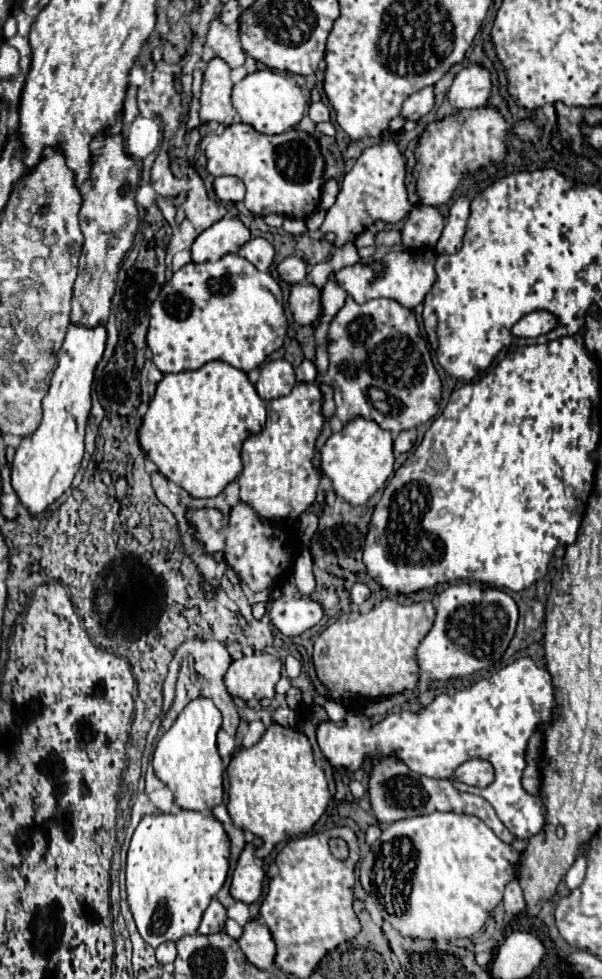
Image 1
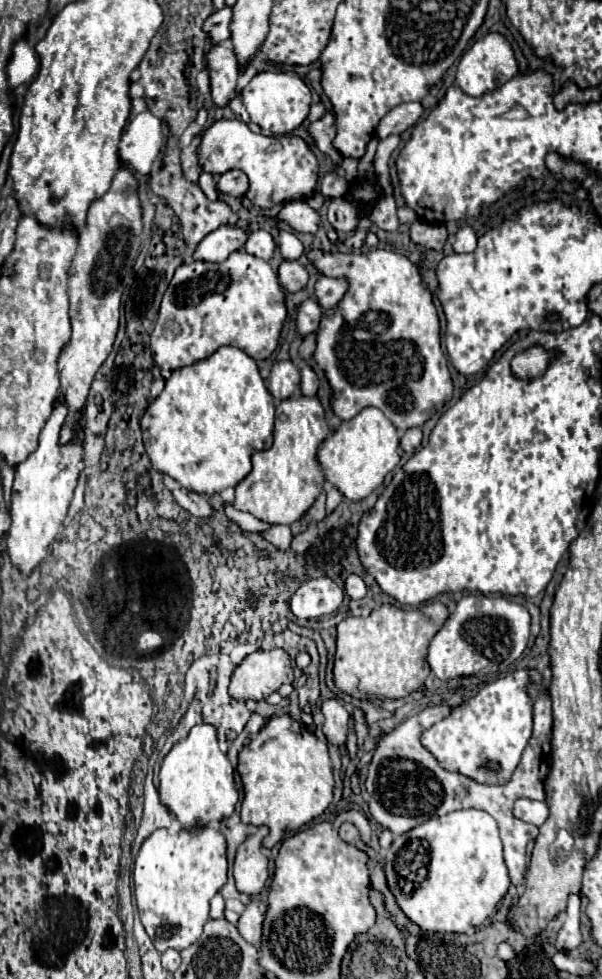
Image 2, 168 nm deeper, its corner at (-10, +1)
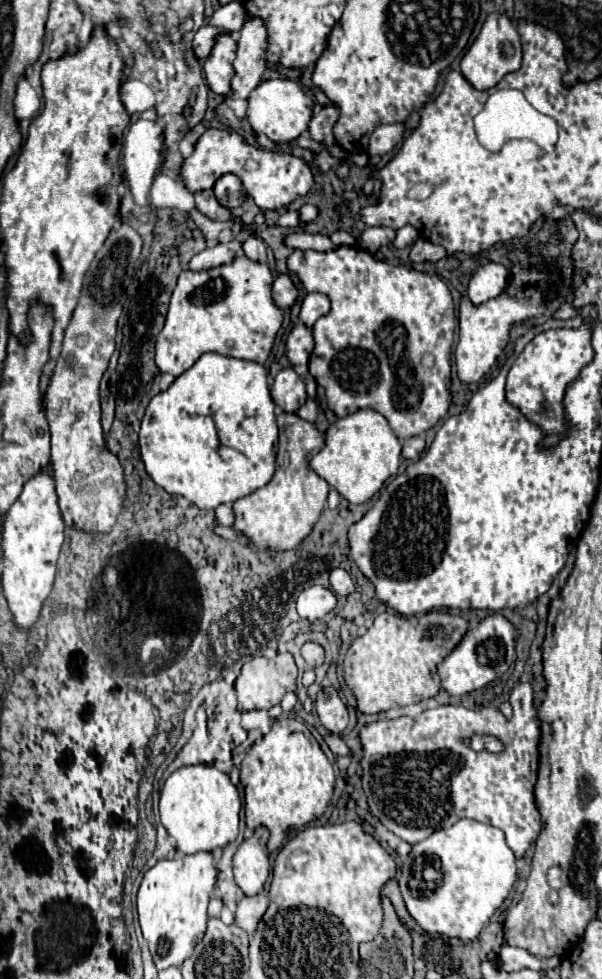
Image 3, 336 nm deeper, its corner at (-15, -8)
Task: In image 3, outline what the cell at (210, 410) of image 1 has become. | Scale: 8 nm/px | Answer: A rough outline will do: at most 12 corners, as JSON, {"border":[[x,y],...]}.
{"border":[[204,353],[138,437],[170,495],[216,509],[276,471],[266,369]]}

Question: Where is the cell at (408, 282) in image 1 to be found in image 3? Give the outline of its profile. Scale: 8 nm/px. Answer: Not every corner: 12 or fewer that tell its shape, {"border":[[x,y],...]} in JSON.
{"border":[[308,293],[300,307],[300,321],[312,327],[328,313],[326,295]]}

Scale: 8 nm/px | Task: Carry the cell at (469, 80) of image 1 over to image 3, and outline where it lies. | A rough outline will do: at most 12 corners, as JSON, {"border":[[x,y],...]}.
{"border":[[490,13],[460,61],[476,89],[494,87],[522,63],[520,35]]}

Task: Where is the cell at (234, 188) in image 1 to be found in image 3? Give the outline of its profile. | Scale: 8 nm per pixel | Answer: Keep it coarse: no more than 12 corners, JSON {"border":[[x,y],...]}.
{"border":[[232,173],[214,185],[220,205],[236,209],[244,201],[242,181]]}

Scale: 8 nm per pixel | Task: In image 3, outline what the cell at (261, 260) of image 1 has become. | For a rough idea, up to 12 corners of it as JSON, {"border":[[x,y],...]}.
{"border":[[248,237],[242,251],[248,259],[266,263],[266,245]]}

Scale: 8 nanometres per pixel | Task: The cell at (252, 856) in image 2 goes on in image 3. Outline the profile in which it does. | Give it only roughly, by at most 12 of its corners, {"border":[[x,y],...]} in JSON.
{"border":[[258,827],[234,853],[234,879],[244,895],[270,875],[268,829]]}

